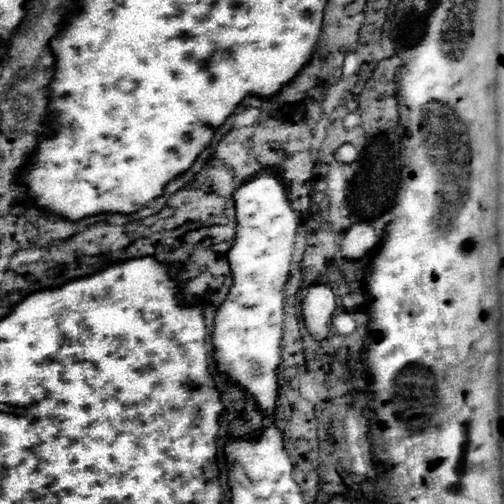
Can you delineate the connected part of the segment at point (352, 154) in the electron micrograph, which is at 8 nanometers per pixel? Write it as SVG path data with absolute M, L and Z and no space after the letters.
M342 144L342 146L336 150L336 160L338 160L338 162L350 164L350 162L354 162L356 158L358 158L358 152L356 152L356 148L354 148L352 144Z

